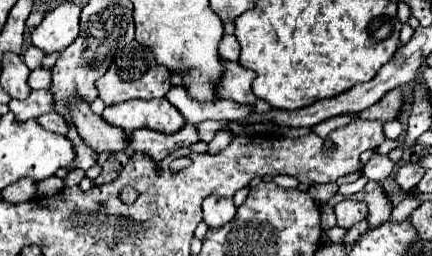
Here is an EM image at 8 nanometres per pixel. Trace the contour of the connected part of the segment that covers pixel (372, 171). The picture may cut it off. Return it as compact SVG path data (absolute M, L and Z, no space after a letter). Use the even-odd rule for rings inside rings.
M374 155L362 169L362 175L368 181L382 181L394 171L394 163L386 155Z

